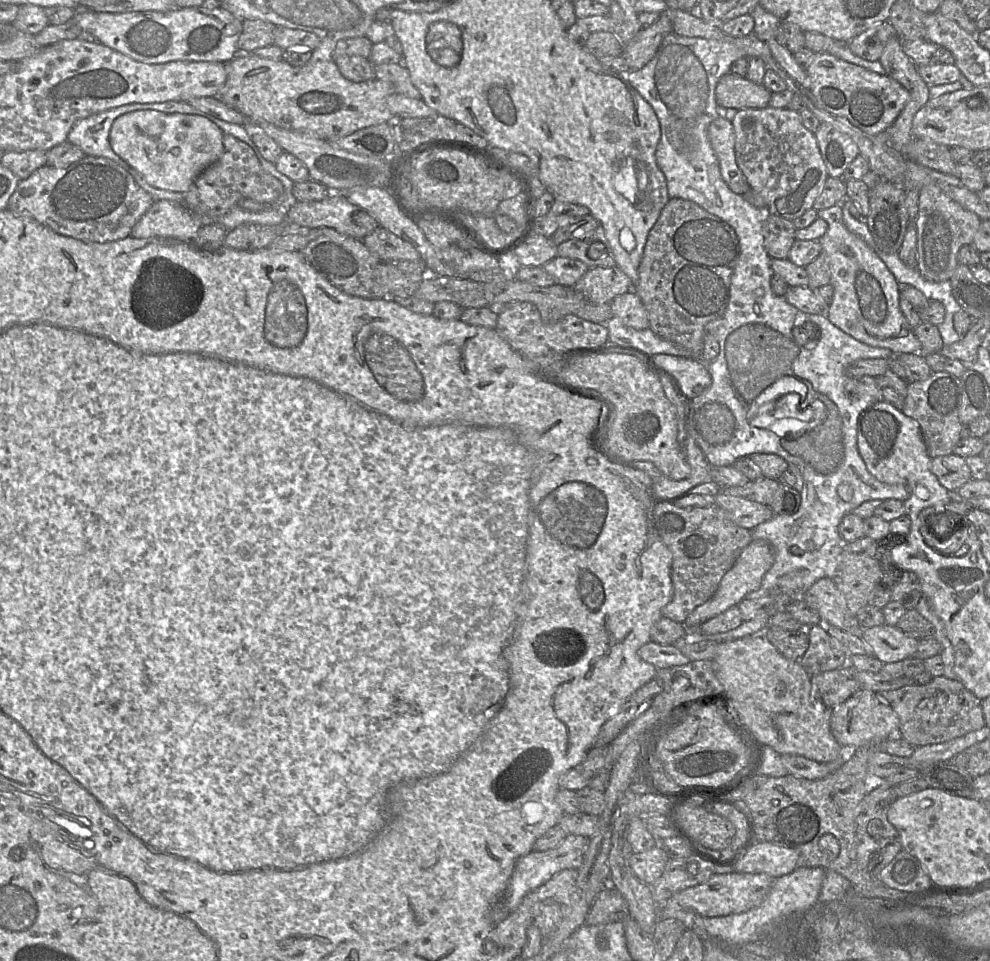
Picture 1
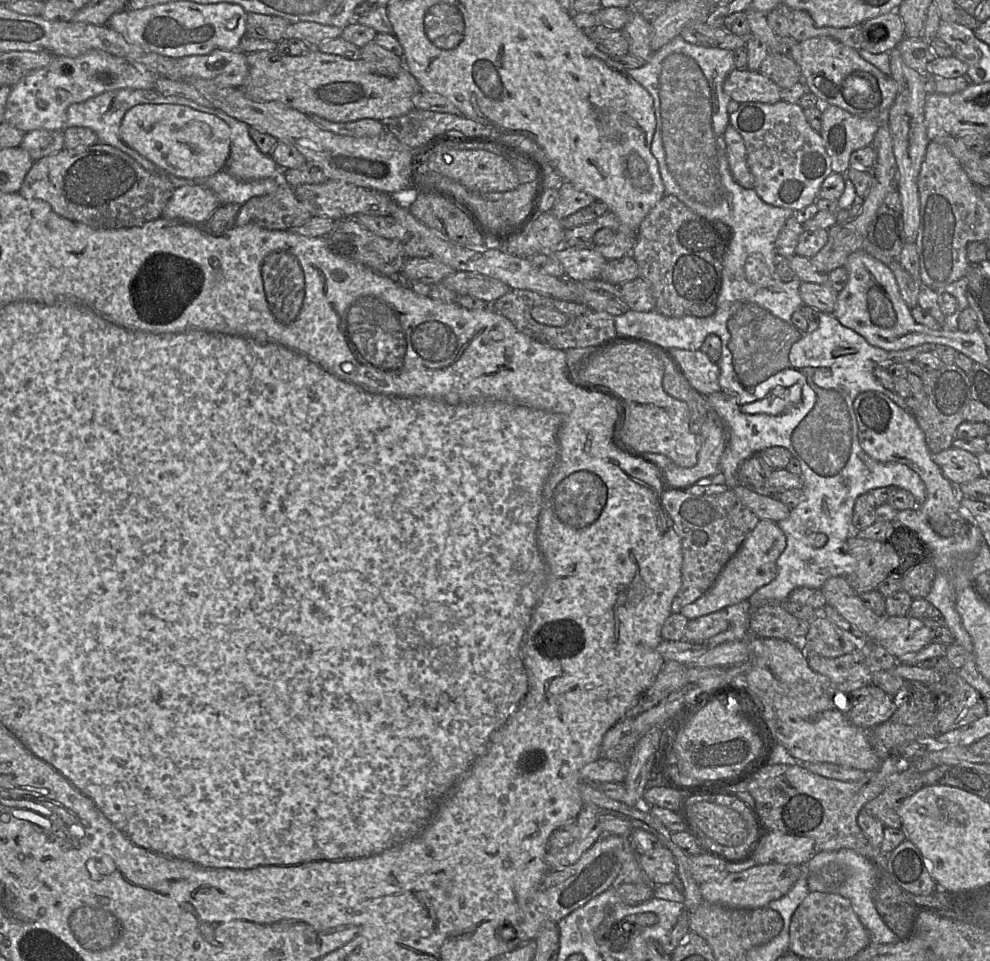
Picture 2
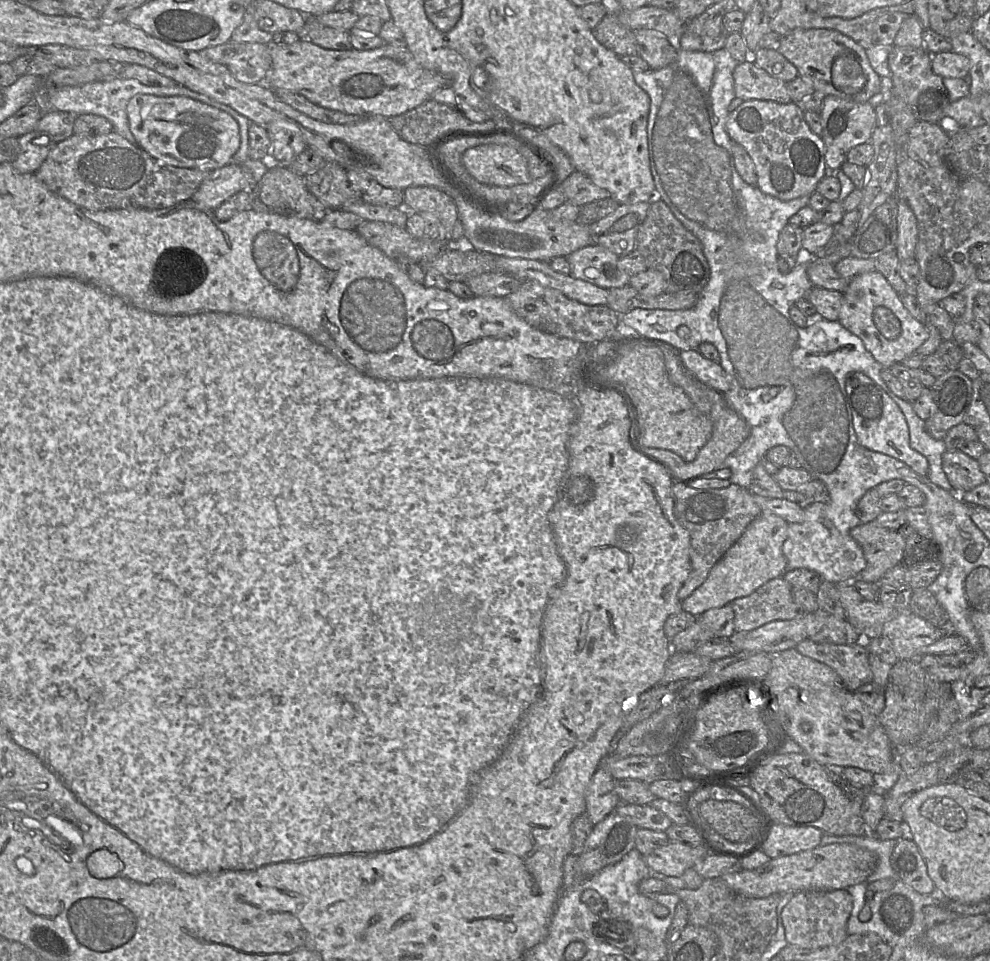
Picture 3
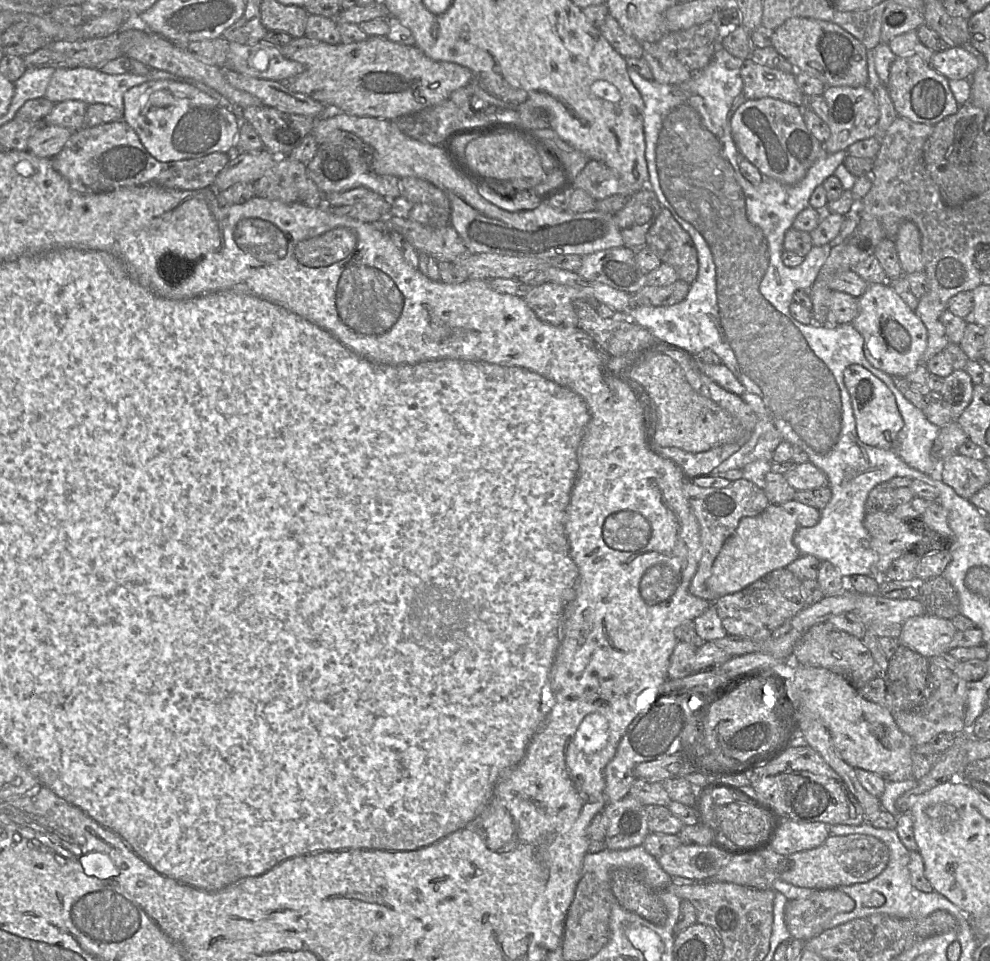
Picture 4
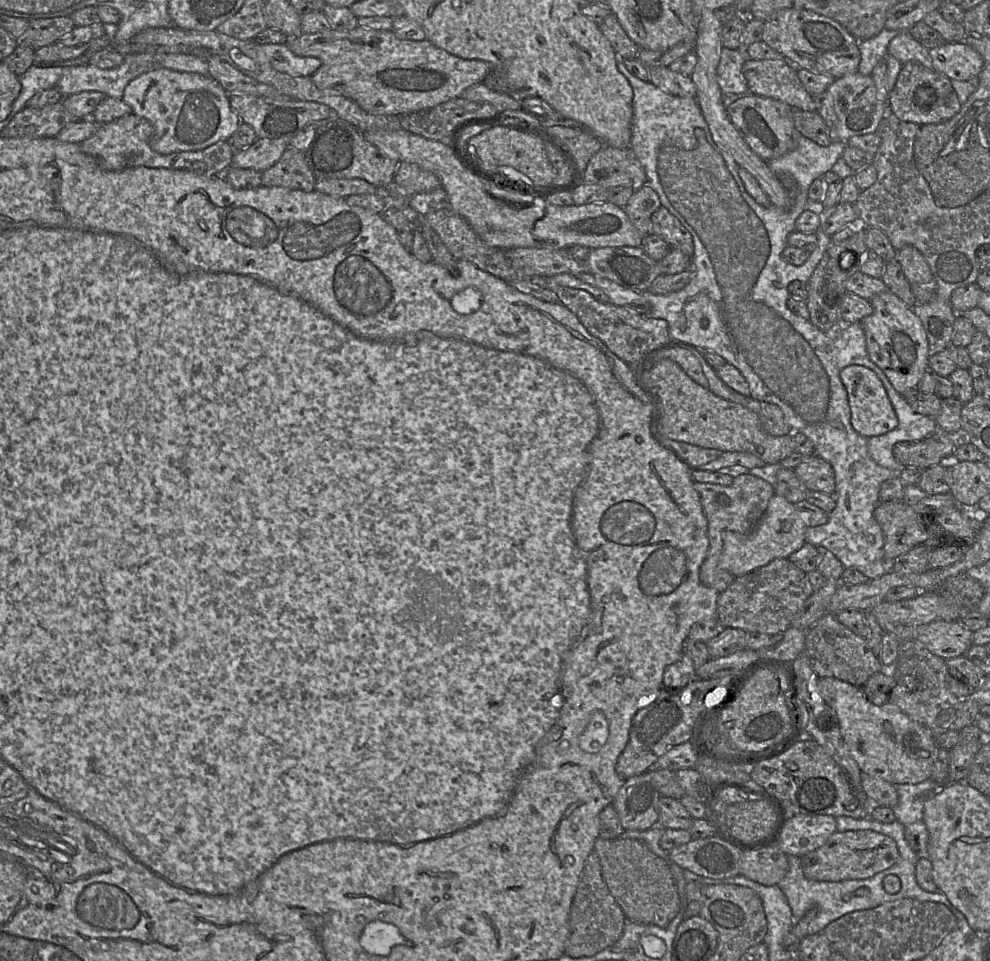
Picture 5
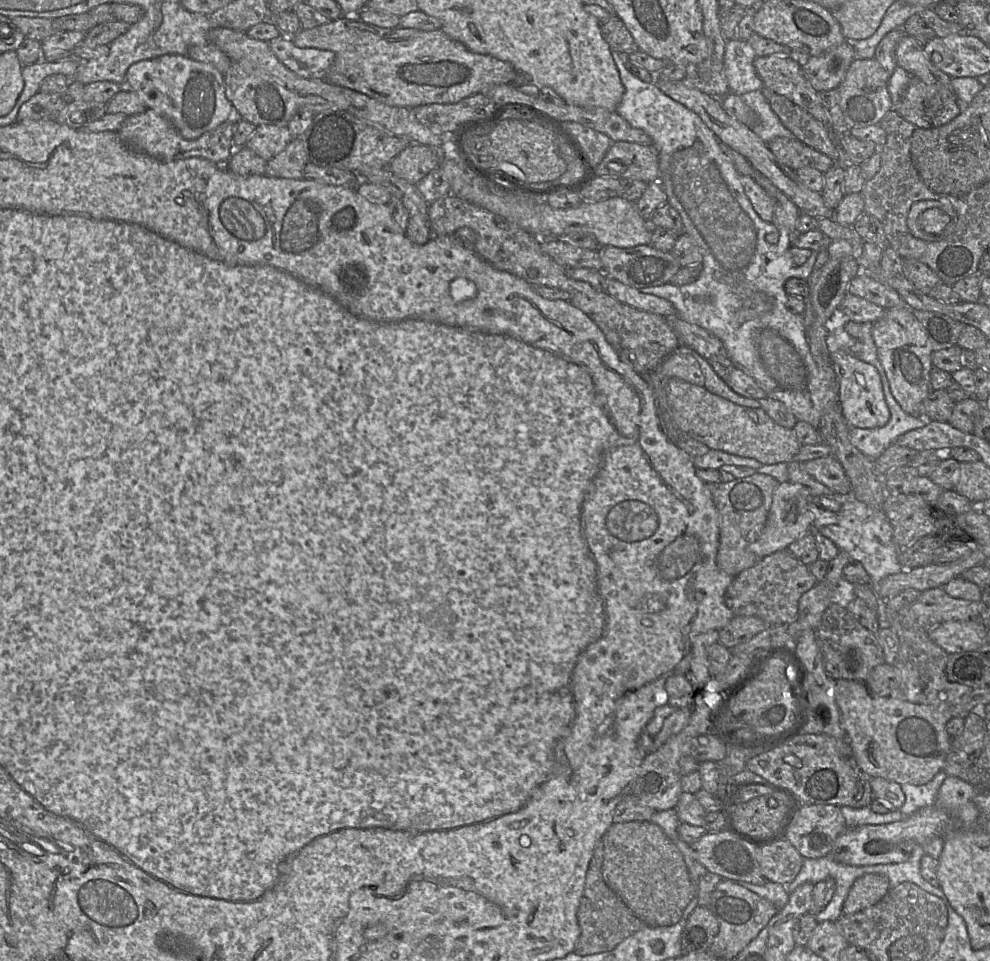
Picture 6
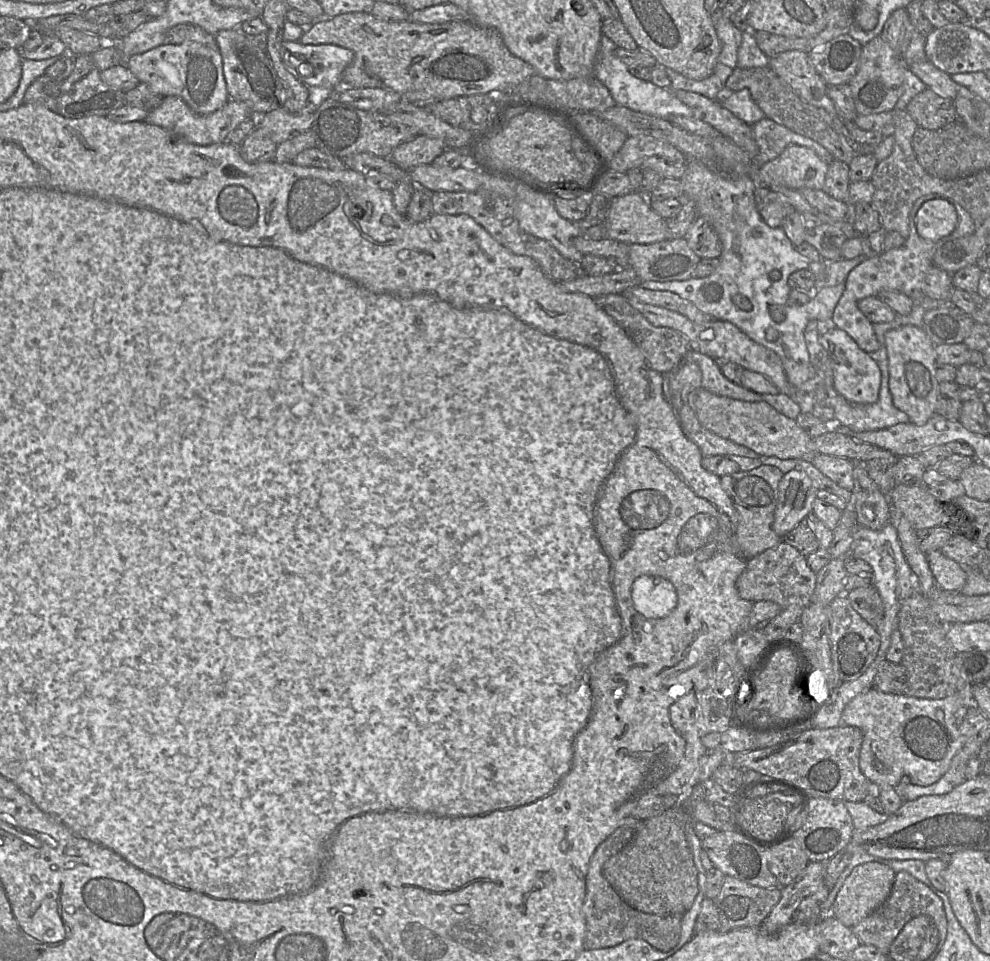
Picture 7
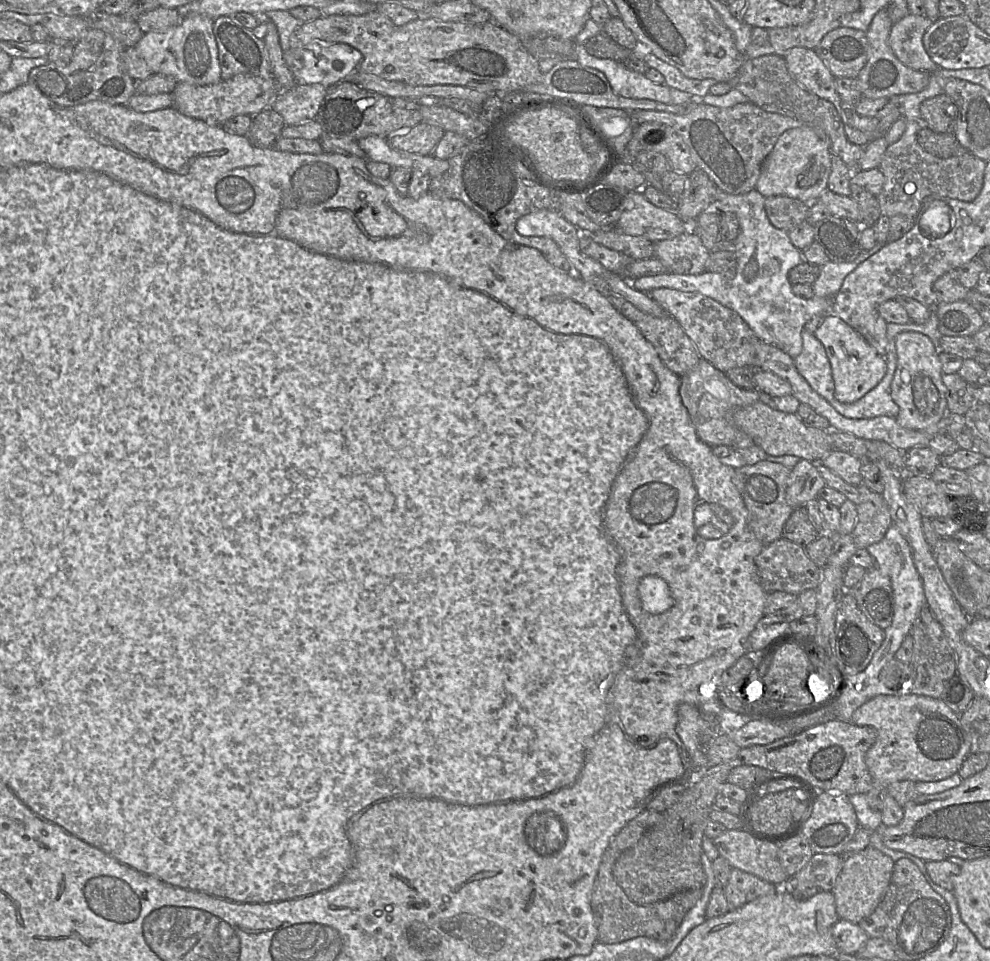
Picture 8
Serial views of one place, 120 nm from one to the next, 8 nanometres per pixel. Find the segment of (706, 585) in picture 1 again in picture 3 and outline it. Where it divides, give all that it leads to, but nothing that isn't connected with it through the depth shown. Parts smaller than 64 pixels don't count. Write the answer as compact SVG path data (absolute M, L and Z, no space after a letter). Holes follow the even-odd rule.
M674 481L671 491L678 521L690 534L691 571L678 591L683 601L707 578L714 564L739 539L746 527L762 513L749 488L730 483L725 488L696 488L690 481Z

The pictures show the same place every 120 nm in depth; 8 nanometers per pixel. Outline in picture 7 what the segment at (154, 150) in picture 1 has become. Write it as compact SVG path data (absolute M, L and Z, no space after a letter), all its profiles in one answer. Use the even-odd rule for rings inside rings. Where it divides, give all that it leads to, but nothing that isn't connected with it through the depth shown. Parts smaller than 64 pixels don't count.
M194 41L163 44L145 53L131 56L126 61L126 66L140 83L147 84L154 92L164 97L180 97L194 113L199 115L213 113L230 99L219 48L213 49Z

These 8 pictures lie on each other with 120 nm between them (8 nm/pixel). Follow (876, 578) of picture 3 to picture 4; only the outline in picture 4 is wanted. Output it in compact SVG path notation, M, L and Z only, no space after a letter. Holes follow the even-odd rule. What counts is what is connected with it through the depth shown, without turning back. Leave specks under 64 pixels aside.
M891 511L866 514L863 524L877 553L874 575L883 577L891 563L911 551L918 541L918 534L908 530L903 521Z

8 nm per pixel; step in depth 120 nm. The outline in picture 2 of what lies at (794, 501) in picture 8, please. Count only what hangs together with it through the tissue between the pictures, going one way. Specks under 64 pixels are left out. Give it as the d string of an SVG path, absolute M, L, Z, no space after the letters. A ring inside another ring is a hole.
M760 519L736 553L724 565L712 586L697 600L685 605L681 613L688 619L704 616L748 598L777 575L777 559L786 547L786 536L777 522Z

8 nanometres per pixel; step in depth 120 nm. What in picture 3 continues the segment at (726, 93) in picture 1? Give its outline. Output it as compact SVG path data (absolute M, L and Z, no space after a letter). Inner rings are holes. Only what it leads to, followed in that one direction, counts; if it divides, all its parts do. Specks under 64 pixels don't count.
M753 61L738 63L733 78L735 95L743 101L757 99L782 104L792 102L787 91L787 83L771 76Z

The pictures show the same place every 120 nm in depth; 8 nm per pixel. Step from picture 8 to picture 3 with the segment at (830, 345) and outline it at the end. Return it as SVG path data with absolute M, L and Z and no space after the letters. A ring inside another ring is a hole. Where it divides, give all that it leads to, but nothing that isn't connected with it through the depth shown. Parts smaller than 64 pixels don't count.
M858 371L851 372L846 376L845 390L847 405L852 415L853 428L858 441L872 451L883 453L904 462L918 474L927 477L928 460L911 448L909 428L905 416L888 393L869 376Z

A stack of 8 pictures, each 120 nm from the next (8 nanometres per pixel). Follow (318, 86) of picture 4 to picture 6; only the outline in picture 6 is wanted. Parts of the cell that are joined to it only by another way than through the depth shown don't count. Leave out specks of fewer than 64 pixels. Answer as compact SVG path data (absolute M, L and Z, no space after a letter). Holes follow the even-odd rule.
M356 15L342 16L312 29L301 29L292 38L299 48L317 48L335 53L324 80L360 92L390 106L414 109L427 104L452 104L498 84L510 84L517 73L509 62L470 51L450 38L442 29L422 31L414 28L381 28L361 21Z

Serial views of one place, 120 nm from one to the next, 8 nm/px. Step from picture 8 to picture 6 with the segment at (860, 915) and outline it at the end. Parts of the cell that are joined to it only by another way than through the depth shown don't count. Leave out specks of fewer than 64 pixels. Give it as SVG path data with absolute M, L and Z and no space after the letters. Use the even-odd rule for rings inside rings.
M869 873L859 877L847 895L842 916L852 915L876 905L889 890L889 880L883 875Z

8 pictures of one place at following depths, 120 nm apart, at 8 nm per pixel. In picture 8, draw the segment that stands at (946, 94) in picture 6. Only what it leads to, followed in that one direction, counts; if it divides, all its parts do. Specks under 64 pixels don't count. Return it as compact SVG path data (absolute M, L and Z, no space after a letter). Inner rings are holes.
M945 93L923 101L920 105L923 126L936 133L953 133L957 108Z

